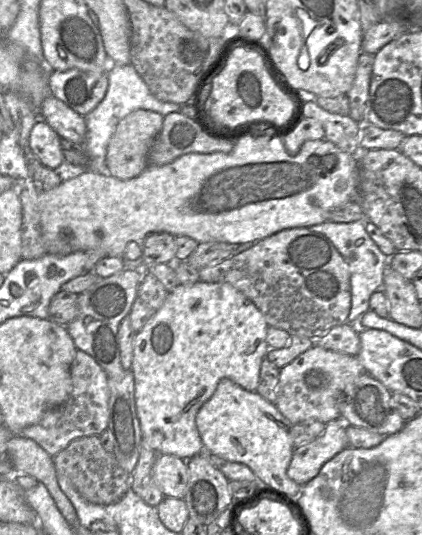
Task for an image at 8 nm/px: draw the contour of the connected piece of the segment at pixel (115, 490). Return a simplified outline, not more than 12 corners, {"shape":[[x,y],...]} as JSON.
{"shape":[[99,436],[72,441],[53,458],[82,498],[115,504],[132,474]]}

